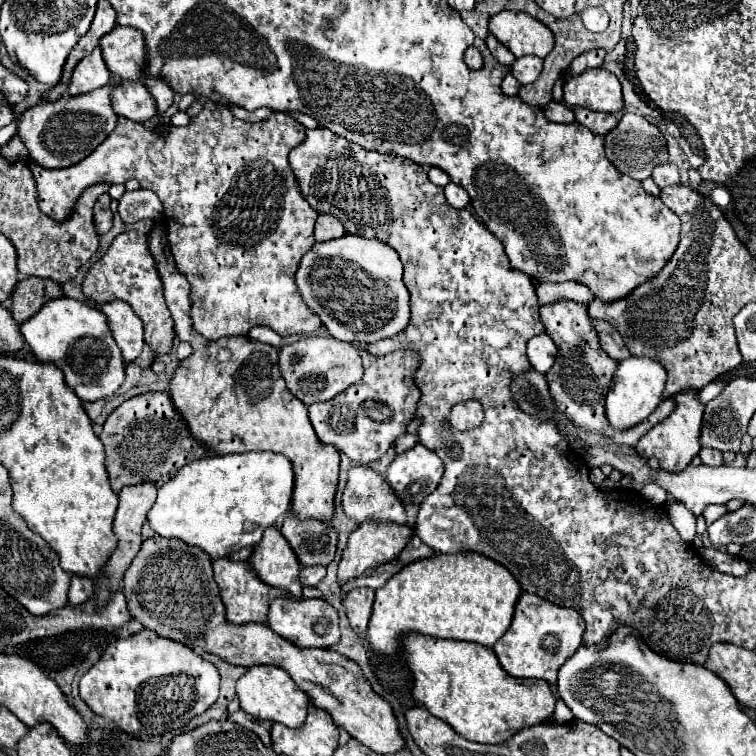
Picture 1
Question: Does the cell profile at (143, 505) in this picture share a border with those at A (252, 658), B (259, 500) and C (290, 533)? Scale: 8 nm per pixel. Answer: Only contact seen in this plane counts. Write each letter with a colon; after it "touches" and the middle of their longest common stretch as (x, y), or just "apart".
A: touches (130, 564)
B: touches (152, 505)
C: apart

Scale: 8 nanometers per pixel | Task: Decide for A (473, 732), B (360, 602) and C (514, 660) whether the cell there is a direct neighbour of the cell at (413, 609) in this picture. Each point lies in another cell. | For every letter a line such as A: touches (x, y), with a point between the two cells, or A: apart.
A: touches (440, 637)
B: touches (371, 612)
C: touches (510, 622)

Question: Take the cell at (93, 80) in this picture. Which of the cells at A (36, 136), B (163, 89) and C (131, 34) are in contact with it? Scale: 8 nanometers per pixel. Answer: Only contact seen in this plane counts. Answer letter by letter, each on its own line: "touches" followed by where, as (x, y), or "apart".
A: touches (90, 91)
B: apart
C: touches (104, 62)

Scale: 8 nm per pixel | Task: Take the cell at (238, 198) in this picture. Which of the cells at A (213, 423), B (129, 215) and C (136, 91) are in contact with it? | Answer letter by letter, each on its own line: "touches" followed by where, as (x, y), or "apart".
A: touches (188, 281)
B: touches (158, 199)
C: touches (131, 119)

